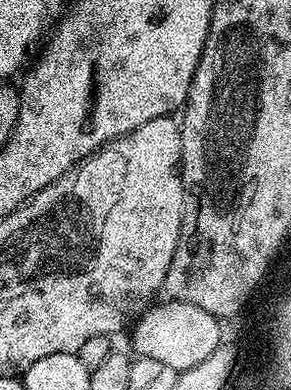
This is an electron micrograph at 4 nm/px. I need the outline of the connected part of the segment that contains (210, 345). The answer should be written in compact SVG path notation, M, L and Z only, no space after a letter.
M171 300L162 302L149 306L131 327L132 346L139 357L169 362L175 370L182 371L206 360L206 356L221 345L221 319L210 316L210 312L202 312L202 308L194 308L194 304Z

